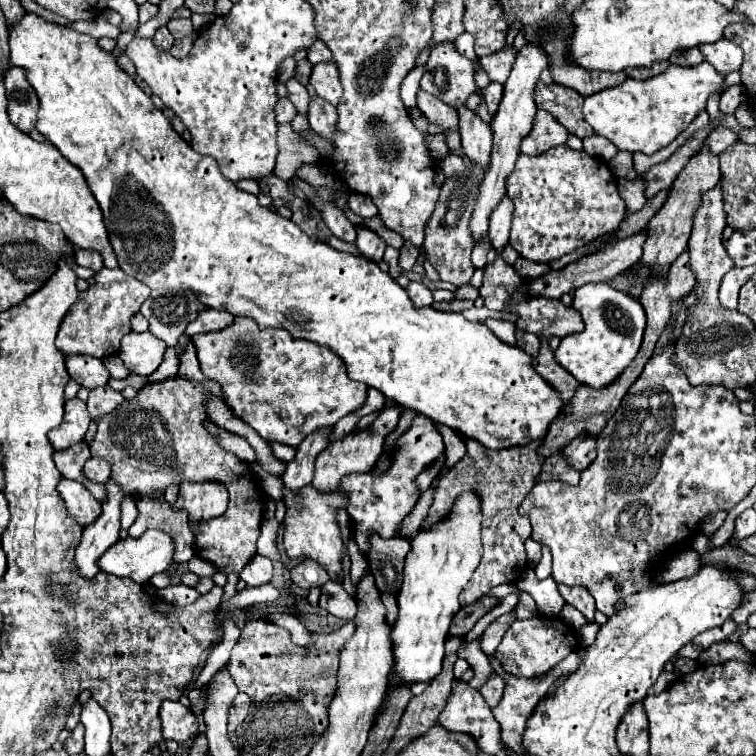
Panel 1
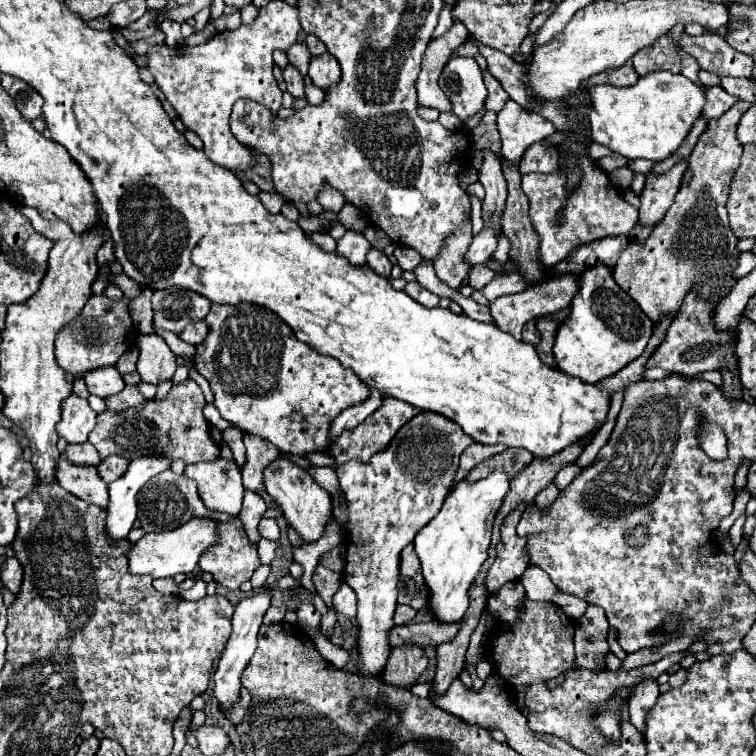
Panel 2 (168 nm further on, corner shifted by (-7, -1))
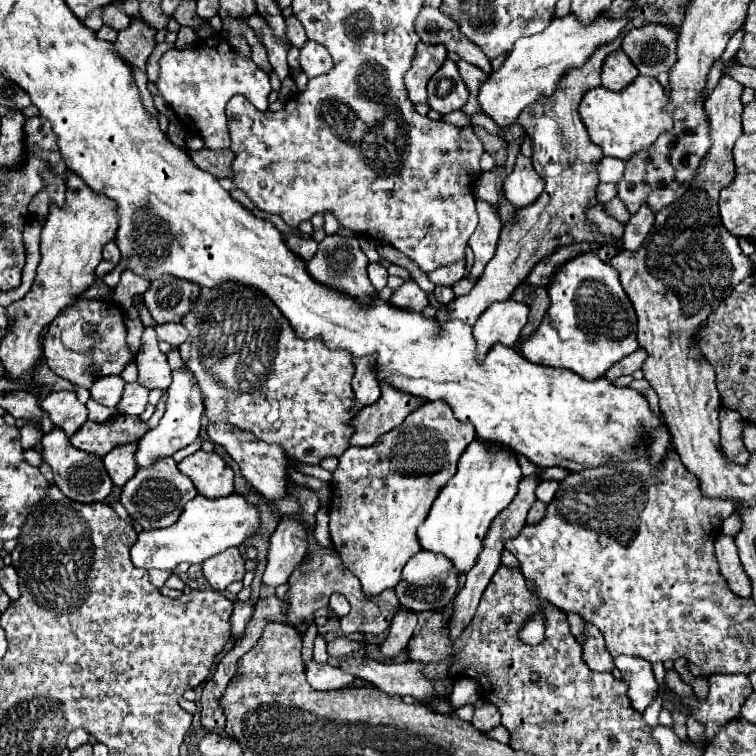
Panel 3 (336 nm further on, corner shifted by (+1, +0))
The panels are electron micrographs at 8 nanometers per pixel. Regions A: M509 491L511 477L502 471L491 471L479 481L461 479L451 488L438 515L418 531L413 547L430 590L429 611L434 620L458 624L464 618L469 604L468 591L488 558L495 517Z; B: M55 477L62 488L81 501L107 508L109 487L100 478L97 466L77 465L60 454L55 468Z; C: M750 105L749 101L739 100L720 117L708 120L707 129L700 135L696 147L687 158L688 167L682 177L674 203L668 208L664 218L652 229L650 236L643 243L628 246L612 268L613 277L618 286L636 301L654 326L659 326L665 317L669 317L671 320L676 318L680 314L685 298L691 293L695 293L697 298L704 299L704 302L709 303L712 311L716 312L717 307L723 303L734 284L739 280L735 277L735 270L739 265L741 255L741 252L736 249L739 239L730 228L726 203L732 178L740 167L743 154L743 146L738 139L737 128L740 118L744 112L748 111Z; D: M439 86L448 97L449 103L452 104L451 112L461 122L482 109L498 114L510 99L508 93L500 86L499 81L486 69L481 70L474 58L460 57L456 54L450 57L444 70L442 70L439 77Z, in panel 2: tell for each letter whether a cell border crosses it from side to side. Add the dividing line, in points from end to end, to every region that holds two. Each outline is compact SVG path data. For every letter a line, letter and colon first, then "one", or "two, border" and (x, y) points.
A: one
B: one
C: one
D: two, border (481, 70), (486, 90), (483, 108)

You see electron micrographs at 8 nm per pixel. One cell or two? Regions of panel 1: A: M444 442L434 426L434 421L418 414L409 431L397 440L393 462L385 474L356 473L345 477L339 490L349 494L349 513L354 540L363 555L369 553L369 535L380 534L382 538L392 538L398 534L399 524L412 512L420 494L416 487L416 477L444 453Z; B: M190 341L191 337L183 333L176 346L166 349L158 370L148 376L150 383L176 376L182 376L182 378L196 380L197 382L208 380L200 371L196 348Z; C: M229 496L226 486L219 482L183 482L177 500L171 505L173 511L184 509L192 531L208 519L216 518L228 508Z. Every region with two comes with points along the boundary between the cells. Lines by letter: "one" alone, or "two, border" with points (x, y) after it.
A: one
B: two, border (189, 341), (179, 357), (178, 375)
C: one

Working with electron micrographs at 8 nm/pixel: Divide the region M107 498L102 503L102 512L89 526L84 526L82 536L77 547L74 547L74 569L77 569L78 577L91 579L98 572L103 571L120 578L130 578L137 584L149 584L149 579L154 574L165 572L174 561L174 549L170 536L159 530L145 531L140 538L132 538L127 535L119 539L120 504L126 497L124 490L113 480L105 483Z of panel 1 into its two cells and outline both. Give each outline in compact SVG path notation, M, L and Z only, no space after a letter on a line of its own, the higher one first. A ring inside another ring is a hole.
M113 480L105 483L107 498L102 503L102 512L89 526L84 526L77 547L74 547L74 569L78 577L91 579L96 576L98 559L107 548L119 540L120 504L126 497L124 490Z
M150 529L145 531L140 538L132 538L127 535L124 539L114 542L107 551L99 557L98 570L120 578L130 578L137 584L149 584L149 579L154 574L165 572L167 567L174 561L174 549L170 536L159 530Z

